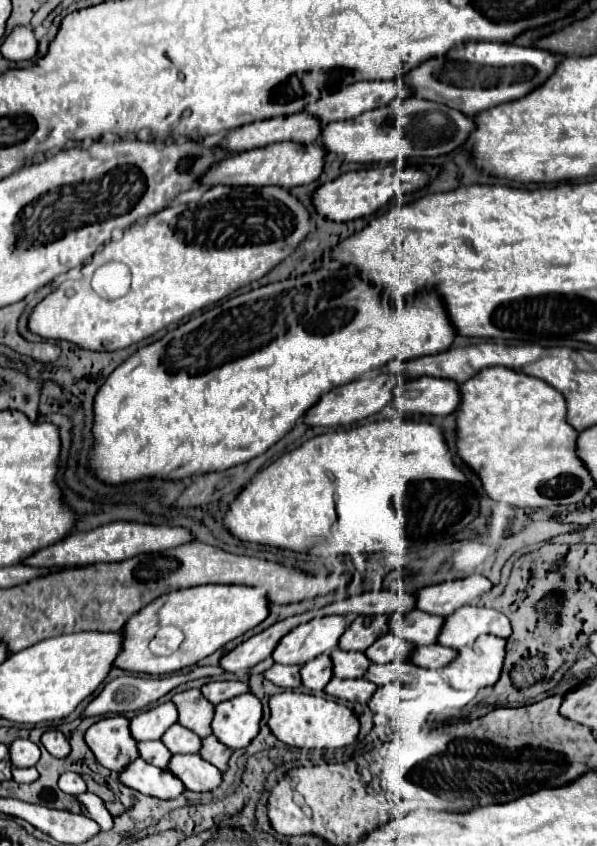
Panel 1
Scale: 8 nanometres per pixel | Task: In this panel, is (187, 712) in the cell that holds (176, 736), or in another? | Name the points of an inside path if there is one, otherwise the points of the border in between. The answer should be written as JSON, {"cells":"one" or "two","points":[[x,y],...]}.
{"cells":"two","points":[[178,723],[184,726],[184,728],[192,730],[194,734],[197,734],[200,738],[203,739]]}

